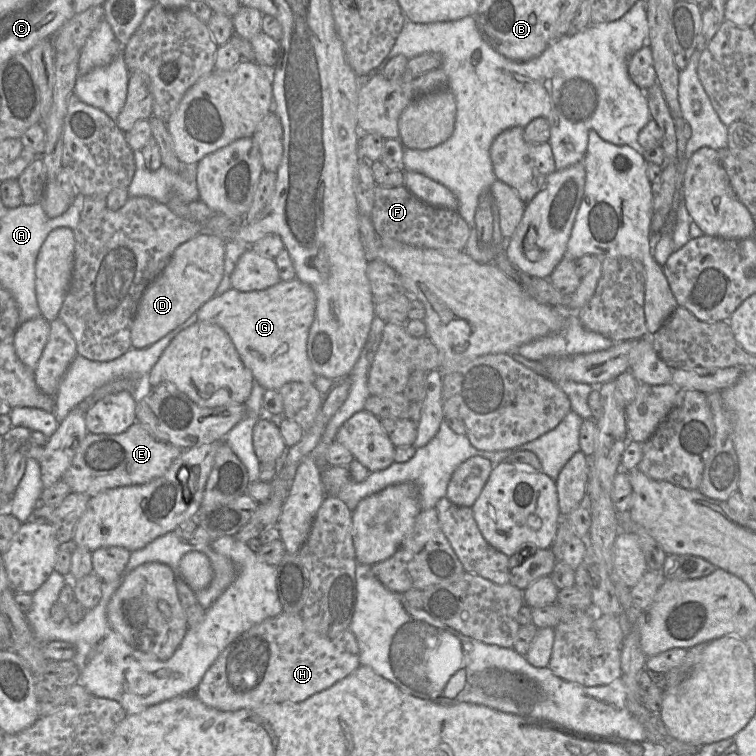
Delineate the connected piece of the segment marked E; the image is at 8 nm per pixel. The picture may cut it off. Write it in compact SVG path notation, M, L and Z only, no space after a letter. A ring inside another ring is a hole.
M137 421L120 434L87 433L62 480L72 492L93 497L107 489L141 485L164 475L183 450L156 439Z

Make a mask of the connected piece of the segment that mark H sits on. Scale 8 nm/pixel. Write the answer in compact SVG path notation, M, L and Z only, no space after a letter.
M281 612L239 635L204 674L194 695L222 712L274 703L299 703L328 689L360 666L357 639L350 629L334 638L308 631L301 614Z

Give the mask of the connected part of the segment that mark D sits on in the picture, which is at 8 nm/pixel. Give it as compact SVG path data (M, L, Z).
M199 233L174 251L162 272L146 287L131 326L132 348L148 348L183 324L215 296L223 275L226 240Z

